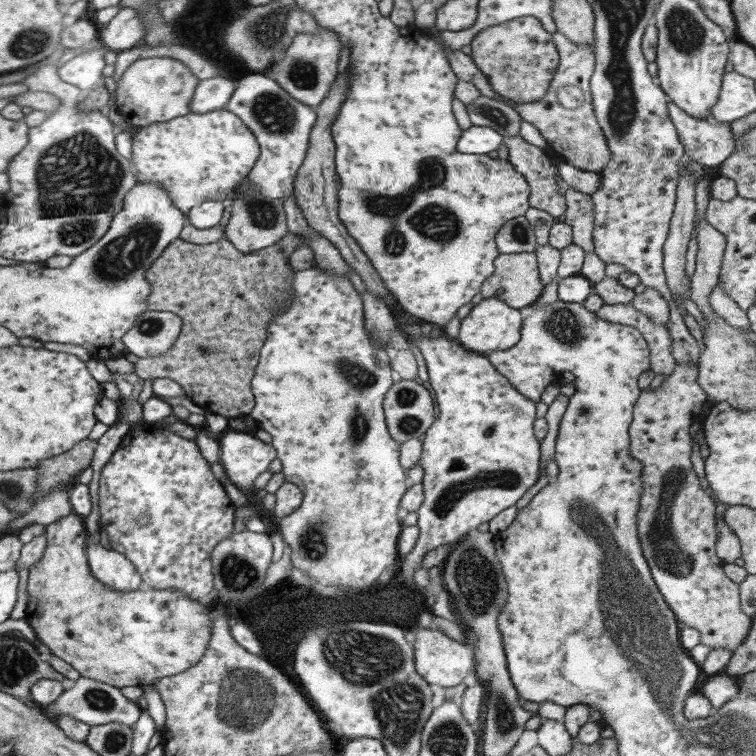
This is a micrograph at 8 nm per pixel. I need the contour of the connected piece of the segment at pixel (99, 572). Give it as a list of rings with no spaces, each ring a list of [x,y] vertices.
[[[88,539],[90,567],[103,584],[119,592],[131,592],[144,586],[142,573],[122,552]]]

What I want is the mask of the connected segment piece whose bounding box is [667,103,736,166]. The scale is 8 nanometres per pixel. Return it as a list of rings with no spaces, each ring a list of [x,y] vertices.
[[[667,103],[667,112],[679,131],[679,140],[686,148],[687,158],[701,166],[719,166],[734,151],[736,141],[729,123],[718,122],[711,116],[691,116],[673,103]]]

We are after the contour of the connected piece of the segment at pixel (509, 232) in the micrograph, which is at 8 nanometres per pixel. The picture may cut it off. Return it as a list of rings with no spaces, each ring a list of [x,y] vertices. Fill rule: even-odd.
[[[526,216],[506,222],[497,234],[496,242],[501,254],[534,252],[539,246],[534,226]]]

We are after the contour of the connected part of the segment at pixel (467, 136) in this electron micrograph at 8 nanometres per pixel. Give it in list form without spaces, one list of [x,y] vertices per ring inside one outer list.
[[[472,125],[464,133],[458,142],[459,152],[467,154],[489,154],[504,143],[501,136],[494,128],[488,126]]]

